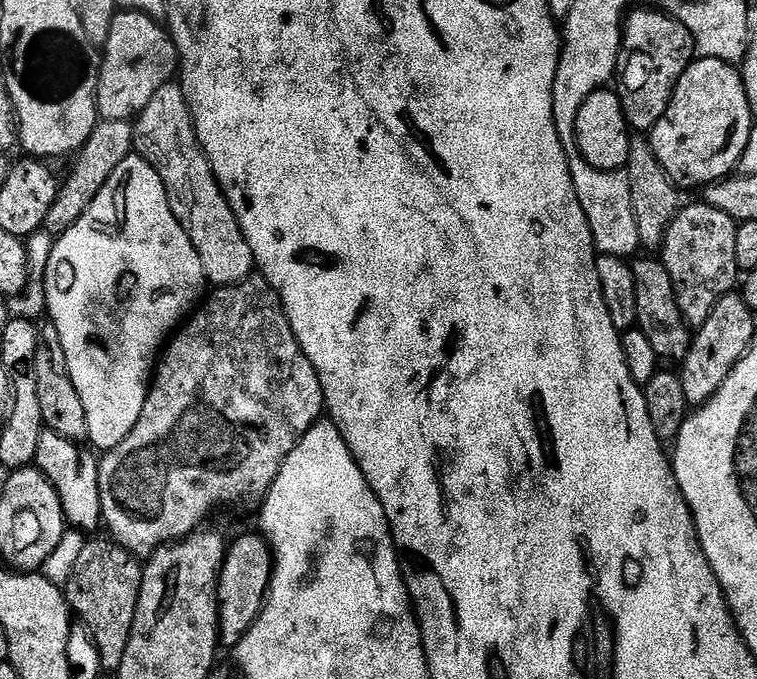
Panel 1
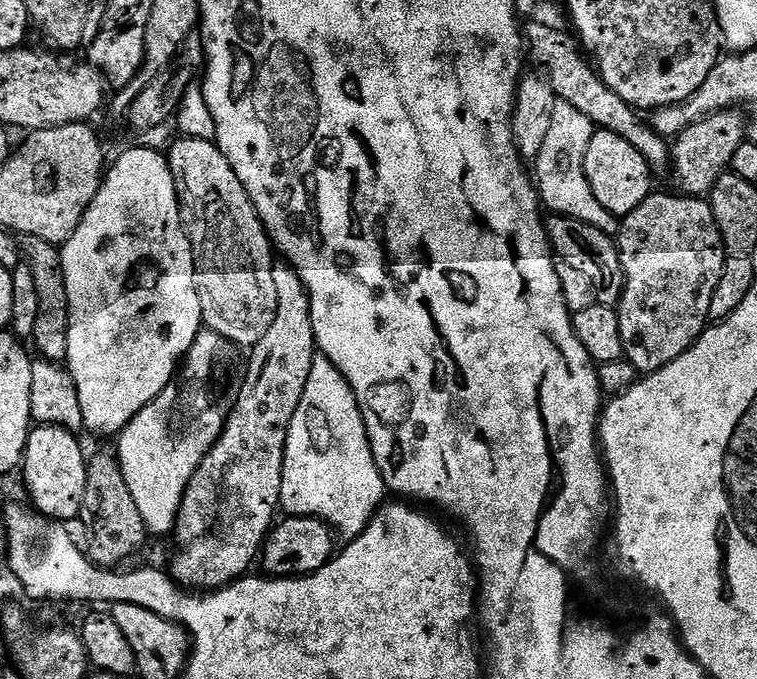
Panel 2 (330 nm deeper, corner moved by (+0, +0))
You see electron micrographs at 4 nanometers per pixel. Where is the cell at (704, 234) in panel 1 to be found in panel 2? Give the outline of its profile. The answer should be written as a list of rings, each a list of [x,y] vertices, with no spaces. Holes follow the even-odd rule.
[[[653,191],[638,210],[620,220],[620,230],[615,237],[624,271],[624,293],[618,305],[624,359],[630,361],[640,374],[662,370],[662,366],[670,366],[670,362],[693,348],[698,337],[709,327],[714,286],[718,286],[718,278],[722,278],[726,253],[711,203],[704,198],[675,195]]]

